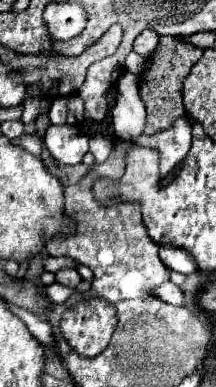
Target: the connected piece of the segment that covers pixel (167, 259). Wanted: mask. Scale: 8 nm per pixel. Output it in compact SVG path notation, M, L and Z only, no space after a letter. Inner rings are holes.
M160 245L160 259L166 267L184 273L184 275L192 275L197 272L197 263L194 257L182 249L182 247L172 247L172 245Z

